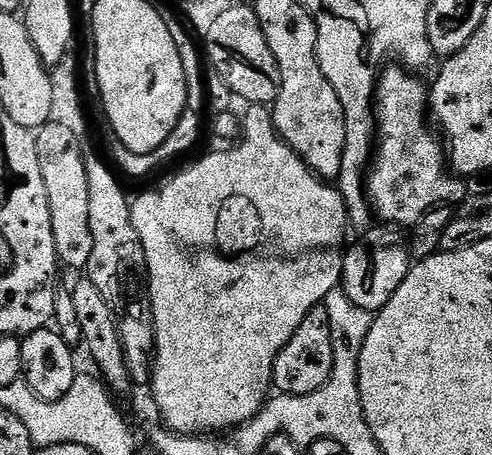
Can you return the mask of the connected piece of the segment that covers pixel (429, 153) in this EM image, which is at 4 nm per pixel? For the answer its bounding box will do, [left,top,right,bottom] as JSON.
[366,65,465,229]

